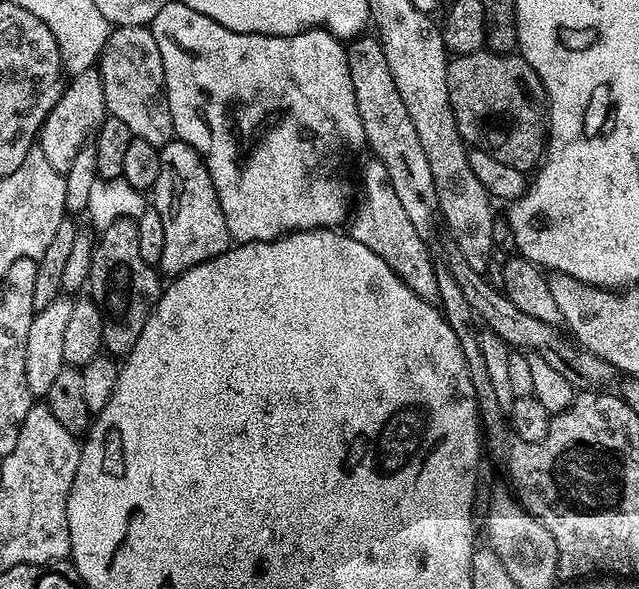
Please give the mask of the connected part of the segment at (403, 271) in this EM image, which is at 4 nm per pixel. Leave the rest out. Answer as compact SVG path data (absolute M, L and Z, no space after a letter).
M370 160L363 166L363 191L359 194L359 207L354 207L349 218L349 233L353 240L365 244L372 252L377 252L393 272L417 296L428 300L438 299L437 276L435 275L436 263L431 262L431 254L428 243L417 236L417 228L409 220L405 208L397 192L393 190L393 184L389 180L389 172L385 172L385 164L378 160Z

